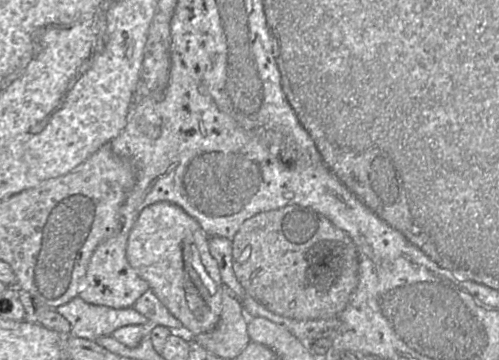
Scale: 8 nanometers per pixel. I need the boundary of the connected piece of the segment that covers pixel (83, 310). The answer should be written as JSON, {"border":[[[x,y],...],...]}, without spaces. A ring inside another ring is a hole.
{"border":[[[79,296],[55,308],[71,326],[70,335],[95,341],[124,326],[147,325],[149,320],[130,308],[113,309],[85,302]]]}

